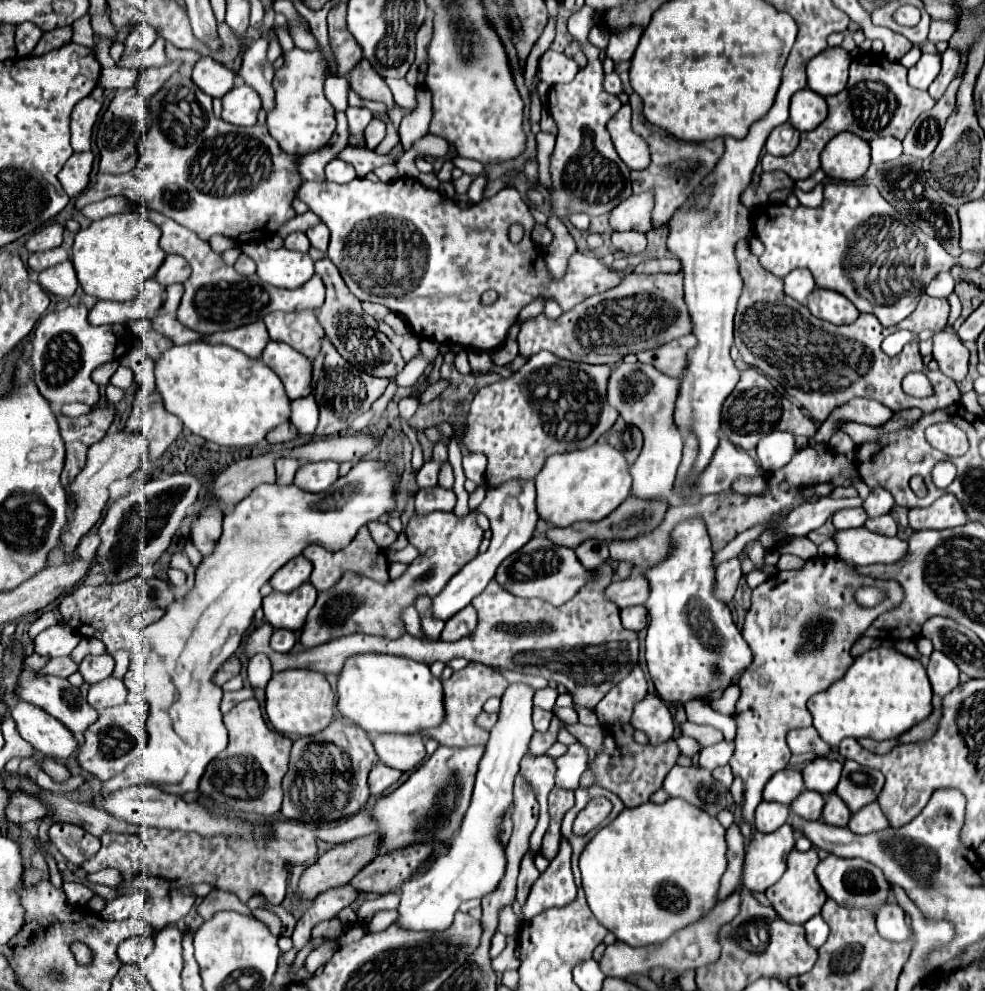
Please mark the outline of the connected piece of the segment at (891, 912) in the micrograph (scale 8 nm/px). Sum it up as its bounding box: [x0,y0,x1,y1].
[876,903,914,943]

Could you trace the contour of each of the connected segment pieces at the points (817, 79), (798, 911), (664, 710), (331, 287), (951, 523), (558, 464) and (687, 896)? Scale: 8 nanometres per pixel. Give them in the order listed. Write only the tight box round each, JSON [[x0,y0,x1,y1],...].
[[806,47,852,97],[766,849,826,923],[630,693,674,745],[316,257,406,379],[908,495,966,531],[534,441,632,527],[580,799,728,947]]

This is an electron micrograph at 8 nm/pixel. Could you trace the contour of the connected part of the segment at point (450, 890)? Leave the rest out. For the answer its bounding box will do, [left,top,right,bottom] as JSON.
[398,683,534,931]

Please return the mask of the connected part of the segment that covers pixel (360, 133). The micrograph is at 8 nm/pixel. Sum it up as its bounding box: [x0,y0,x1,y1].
[348,107,372,147]

